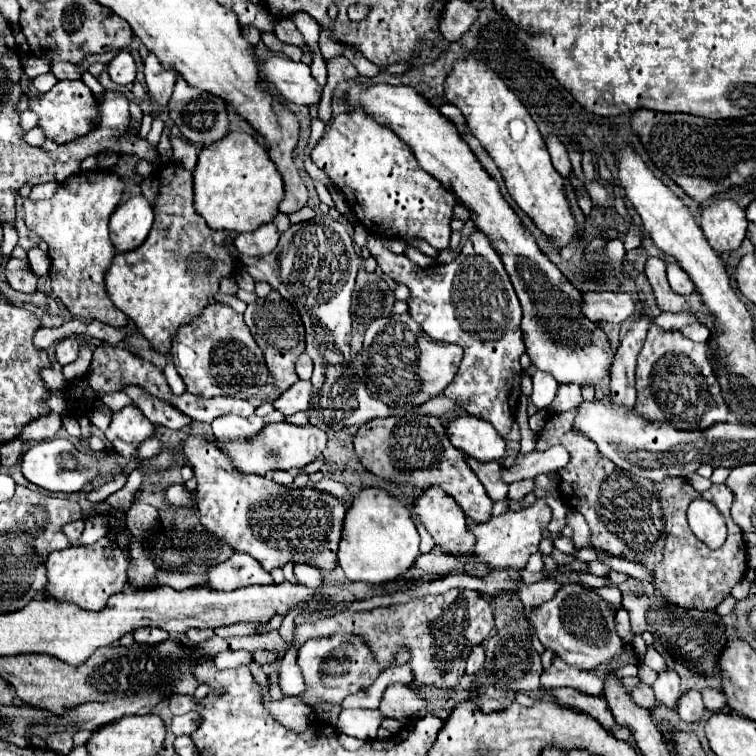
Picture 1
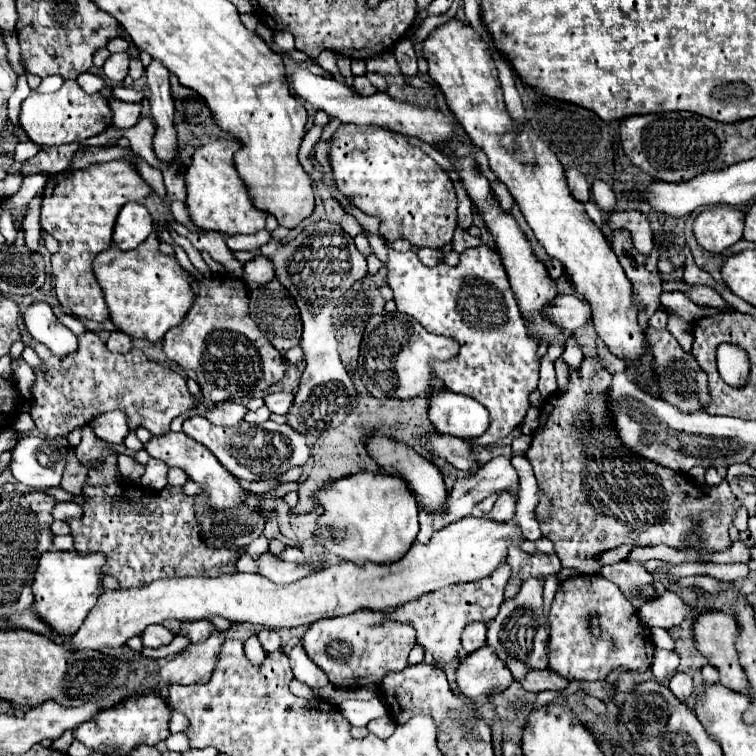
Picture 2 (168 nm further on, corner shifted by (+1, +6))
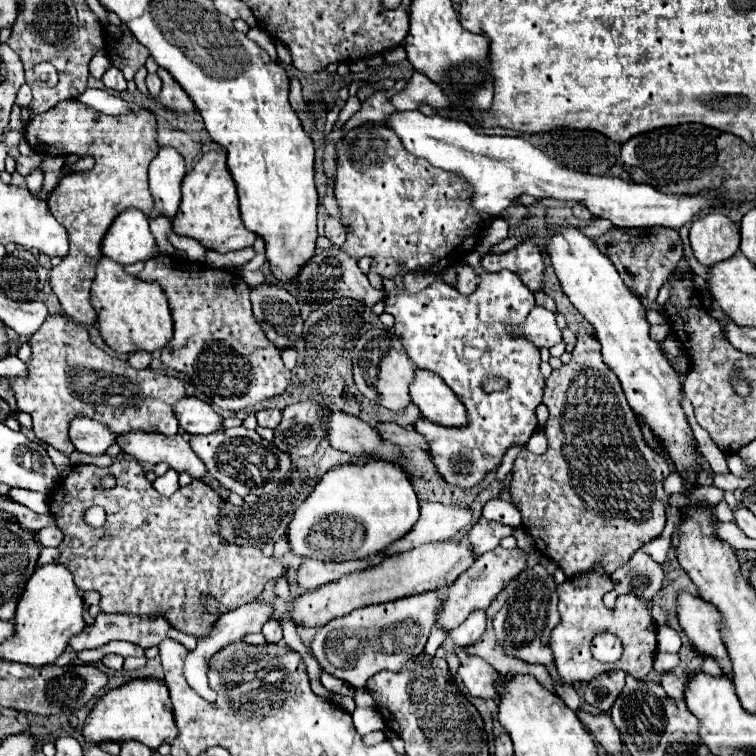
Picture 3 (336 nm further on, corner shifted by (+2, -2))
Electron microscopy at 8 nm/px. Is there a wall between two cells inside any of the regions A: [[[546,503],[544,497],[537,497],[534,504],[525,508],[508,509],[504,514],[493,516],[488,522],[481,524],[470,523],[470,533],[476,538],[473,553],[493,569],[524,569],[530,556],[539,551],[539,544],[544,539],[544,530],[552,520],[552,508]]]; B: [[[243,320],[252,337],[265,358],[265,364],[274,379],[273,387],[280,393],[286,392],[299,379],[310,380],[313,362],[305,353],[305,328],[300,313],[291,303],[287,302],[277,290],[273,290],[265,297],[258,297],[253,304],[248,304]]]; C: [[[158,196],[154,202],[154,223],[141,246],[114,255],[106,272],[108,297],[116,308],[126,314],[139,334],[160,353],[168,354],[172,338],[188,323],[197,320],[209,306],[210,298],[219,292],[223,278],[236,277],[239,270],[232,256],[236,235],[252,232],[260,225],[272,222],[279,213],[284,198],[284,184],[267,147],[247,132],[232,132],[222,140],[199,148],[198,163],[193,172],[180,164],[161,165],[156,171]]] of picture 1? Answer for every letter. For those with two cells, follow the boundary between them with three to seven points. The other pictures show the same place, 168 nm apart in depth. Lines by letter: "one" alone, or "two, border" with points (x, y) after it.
A: one
B: two, border (304, 353), (294, 362), (295, 373), (299, 378)
C: two, border (193, 172), (192, 190), (195, 211), (211, 229), (227, 230), (236, 234)

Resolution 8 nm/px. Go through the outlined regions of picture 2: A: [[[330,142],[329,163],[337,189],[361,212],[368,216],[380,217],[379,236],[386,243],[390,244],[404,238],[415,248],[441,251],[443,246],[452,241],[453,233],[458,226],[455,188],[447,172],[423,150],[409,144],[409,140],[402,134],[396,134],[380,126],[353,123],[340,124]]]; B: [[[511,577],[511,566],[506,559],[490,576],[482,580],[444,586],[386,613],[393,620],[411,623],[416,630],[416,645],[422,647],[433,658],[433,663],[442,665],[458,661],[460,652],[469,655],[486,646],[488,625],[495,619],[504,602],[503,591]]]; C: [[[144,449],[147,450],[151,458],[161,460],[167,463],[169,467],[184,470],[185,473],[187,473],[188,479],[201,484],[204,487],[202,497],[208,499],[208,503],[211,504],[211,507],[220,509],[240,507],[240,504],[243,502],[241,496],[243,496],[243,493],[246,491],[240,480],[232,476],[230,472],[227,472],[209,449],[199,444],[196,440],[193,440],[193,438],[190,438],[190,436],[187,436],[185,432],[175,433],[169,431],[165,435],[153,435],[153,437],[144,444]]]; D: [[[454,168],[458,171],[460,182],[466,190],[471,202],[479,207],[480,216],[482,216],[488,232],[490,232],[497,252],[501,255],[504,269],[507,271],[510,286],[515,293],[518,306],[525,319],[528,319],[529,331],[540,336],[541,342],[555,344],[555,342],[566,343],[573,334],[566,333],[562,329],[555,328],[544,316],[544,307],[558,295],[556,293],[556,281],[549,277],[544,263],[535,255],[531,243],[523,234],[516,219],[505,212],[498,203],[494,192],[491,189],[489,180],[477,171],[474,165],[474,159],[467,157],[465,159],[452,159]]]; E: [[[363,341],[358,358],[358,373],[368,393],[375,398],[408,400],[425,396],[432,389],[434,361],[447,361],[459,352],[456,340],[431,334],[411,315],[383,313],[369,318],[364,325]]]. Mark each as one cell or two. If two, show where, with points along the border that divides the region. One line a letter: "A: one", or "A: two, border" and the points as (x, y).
A: one
B: two, border (487, 625), (478, 621), (470, 622), (461, 632), (460, 651)
C: one
D: one
E: one

